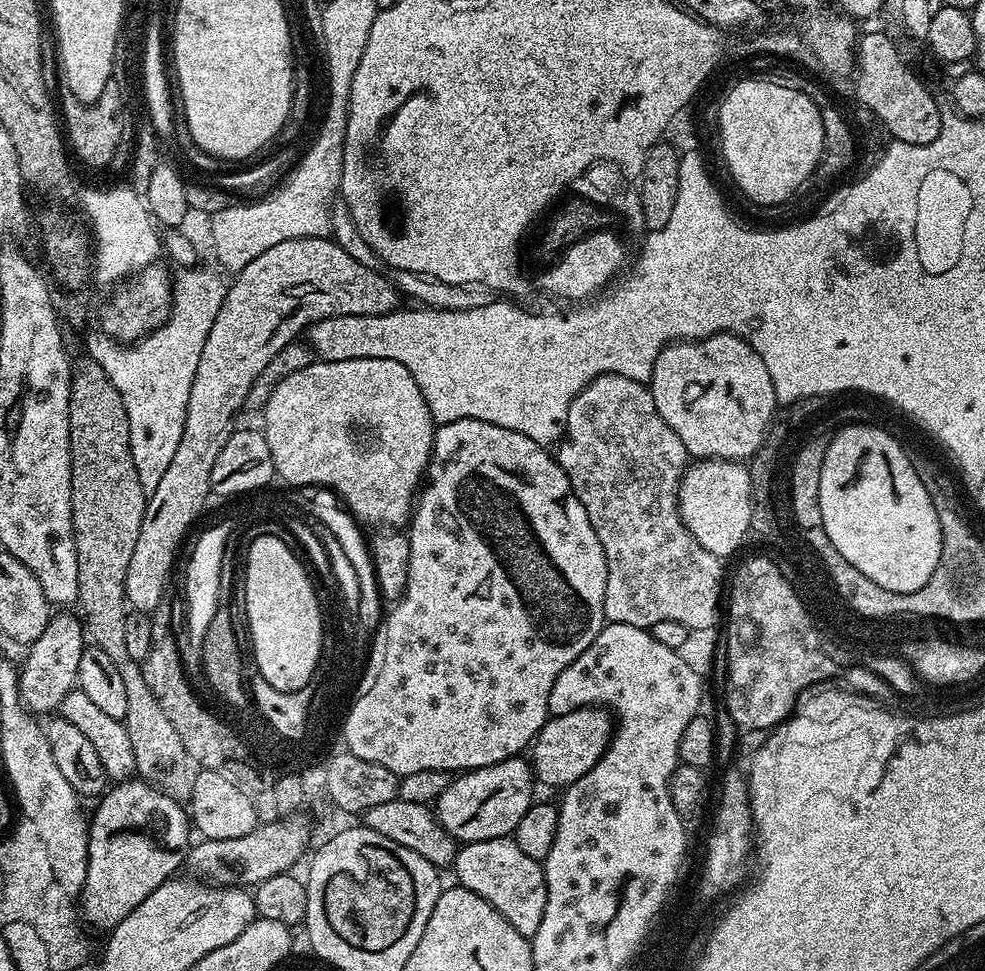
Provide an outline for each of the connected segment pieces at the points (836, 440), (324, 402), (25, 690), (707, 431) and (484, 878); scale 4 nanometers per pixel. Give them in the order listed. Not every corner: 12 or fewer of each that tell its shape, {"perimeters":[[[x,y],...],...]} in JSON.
{"perimeters":[[[845,423],[820,471],[828,535],[898,594],[943,554],[913,457]],[[390,358],[321,360],[262,413],[276,476],[409,523],[438,427]],[[49,615],[27,649],[20,696],[55,713],[77,687],[79,615]],[[719,332],[666,345],[650,391],[696,460],[747,461],[778,409]],[[503,836],[464,844],[455,883],[531,937],[546,910],[541,861]]]}

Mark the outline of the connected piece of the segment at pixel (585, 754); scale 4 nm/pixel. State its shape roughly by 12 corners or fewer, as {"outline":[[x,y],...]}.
{"outline":[[603,706],[549,716],[530,745],[533,777],[563,790],[609,751]]}

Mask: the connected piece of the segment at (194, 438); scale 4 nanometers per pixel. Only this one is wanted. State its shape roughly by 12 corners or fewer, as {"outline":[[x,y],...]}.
{"outline":[[328,236],[235,273],[138,540],[181,551],[282,346],[402,294]]}

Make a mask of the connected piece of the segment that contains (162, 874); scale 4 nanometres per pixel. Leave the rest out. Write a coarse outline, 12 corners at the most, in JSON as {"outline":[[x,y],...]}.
{"outline":[[113,783],[88,825],[78,912],[111,930],[179,873],[181,801]]}

